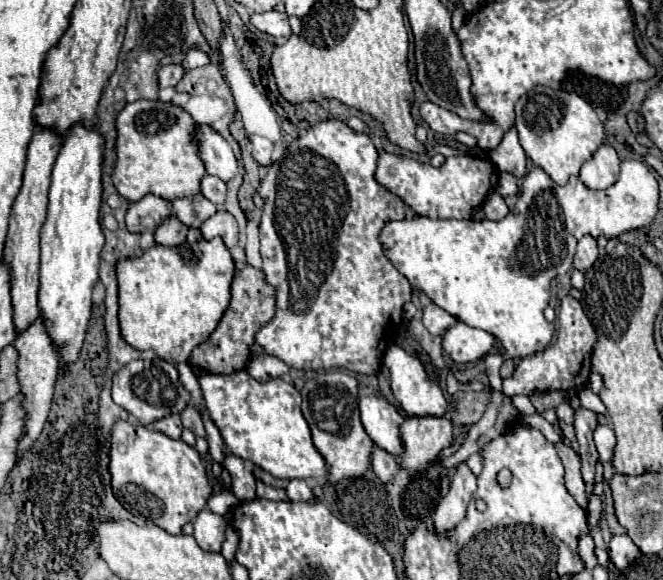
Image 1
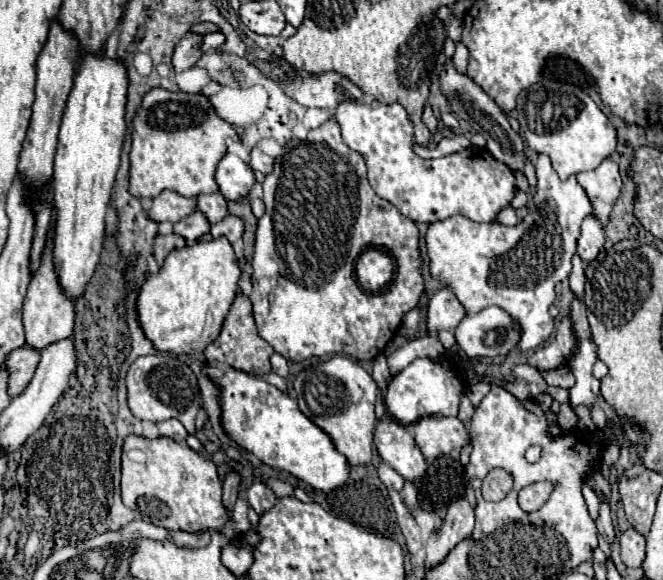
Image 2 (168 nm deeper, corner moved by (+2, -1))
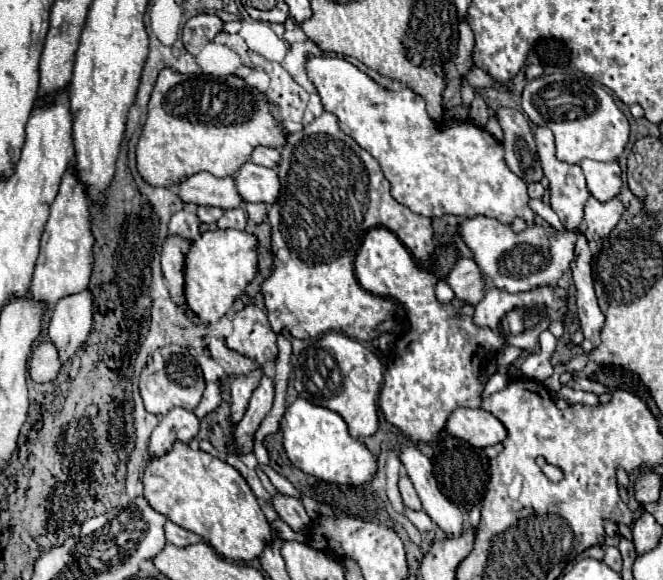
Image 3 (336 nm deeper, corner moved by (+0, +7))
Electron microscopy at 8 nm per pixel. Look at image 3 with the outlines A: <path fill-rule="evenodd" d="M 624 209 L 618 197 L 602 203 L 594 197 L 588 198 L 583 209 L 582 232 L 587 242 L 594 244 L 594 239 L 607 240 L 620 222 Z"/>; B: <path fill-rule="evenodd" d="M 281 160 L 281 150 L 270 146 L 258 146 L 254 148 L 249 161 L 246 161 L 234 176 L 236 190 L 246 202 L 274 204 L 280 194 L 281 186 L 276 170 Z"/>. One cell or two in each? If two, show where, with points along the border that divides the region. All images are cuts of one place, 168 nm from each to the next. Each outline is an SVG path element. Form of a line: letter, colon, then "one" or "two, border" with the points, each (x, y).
A: one
B: two, border (249, 160), (262, 164), (275, 169)

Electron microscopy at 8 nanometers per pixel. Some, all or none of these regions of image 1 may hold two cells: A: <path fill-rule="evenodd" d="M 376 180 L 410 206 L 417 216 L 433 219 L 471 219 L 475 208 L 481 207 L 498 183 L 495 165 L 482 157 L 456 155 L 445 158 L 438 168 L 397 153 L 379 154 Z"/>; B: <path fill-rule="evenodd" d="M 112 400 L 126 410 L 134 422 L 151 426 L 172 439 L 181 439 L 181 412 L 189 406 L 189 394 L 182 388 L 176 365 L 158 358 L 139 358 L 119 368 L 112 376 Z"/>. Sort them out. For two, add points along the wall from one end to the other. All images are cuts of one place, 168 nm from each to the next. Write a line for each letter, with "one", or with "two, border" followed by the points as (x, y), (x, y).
A: one
B: two, border (180, 414), (176, 412), (166, 414), (157, 419), (151, 426)

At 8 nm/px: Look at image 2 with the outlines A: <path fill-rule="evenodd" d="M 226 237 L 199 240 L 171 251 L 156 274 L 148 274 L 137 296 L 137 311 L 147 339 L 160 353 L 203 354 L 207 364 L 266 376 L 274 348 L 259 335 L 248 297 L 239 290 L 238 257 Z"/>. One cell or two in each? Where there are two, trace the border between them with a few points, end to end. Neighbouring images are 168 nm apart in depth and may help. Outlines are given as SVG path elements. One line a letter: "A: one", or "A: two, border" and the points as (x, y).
A: two, border (239, 290), (225, 315), (217, 337), (202, 353)

